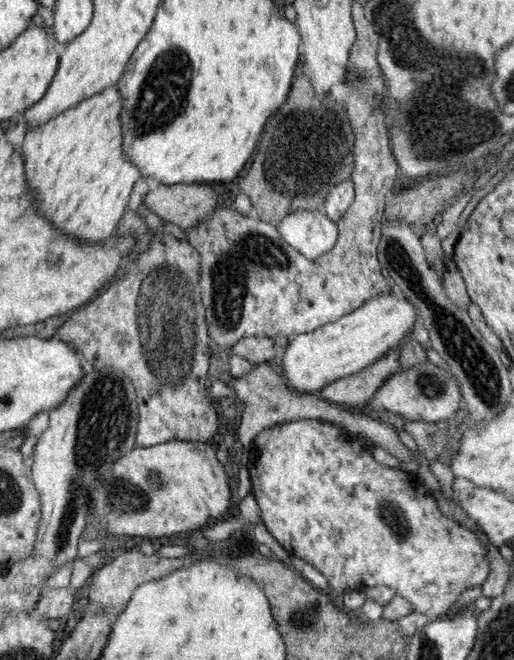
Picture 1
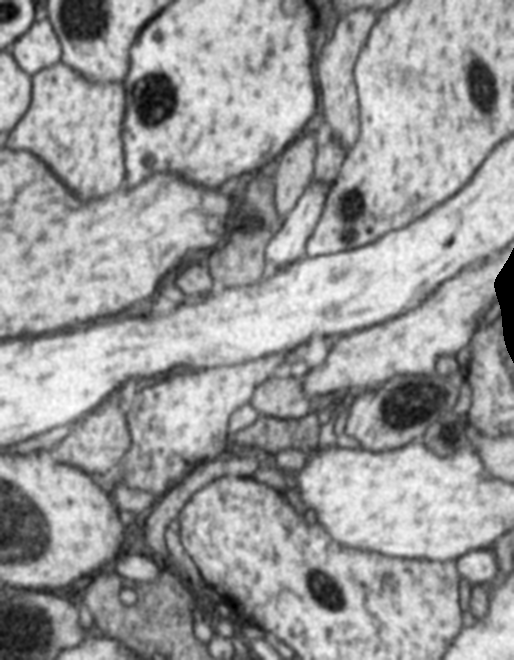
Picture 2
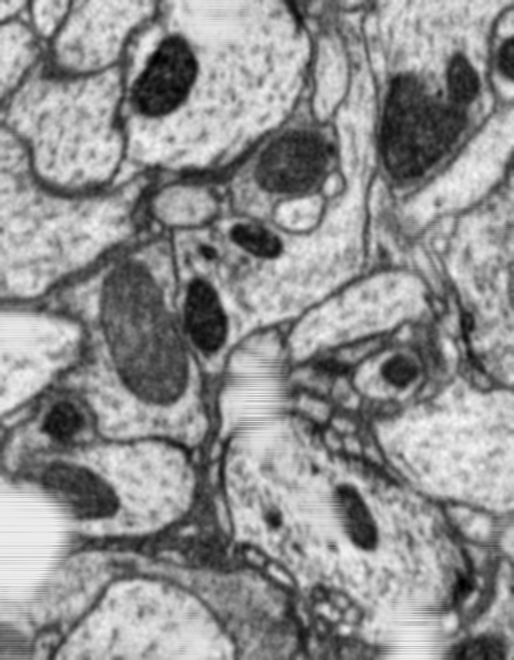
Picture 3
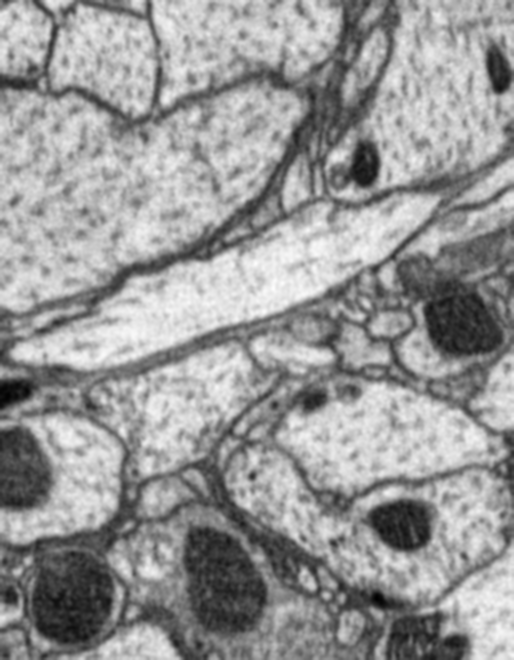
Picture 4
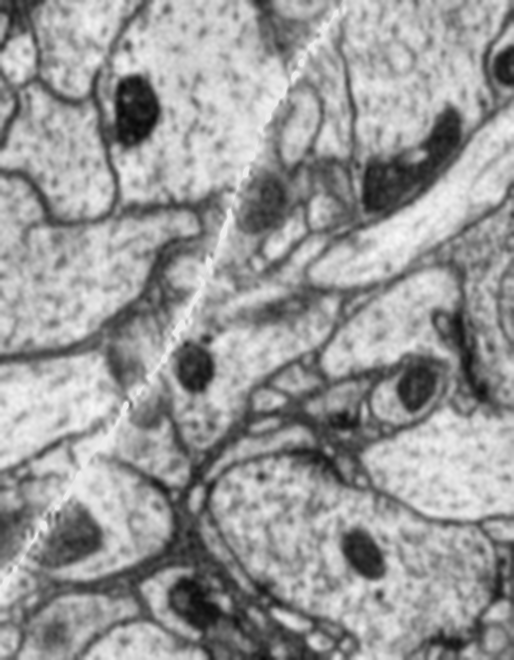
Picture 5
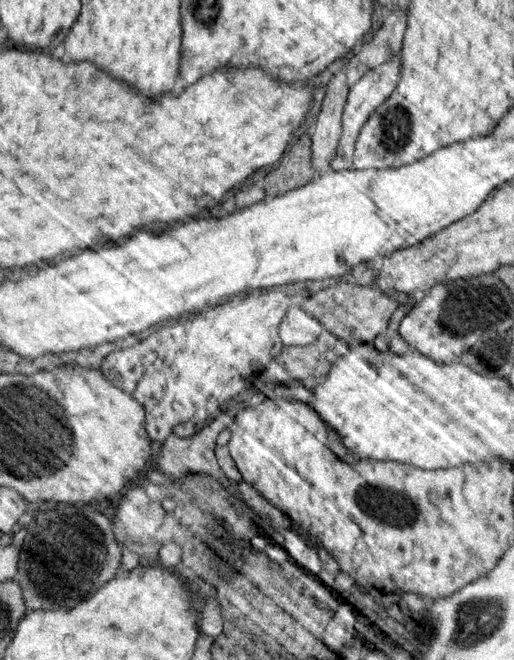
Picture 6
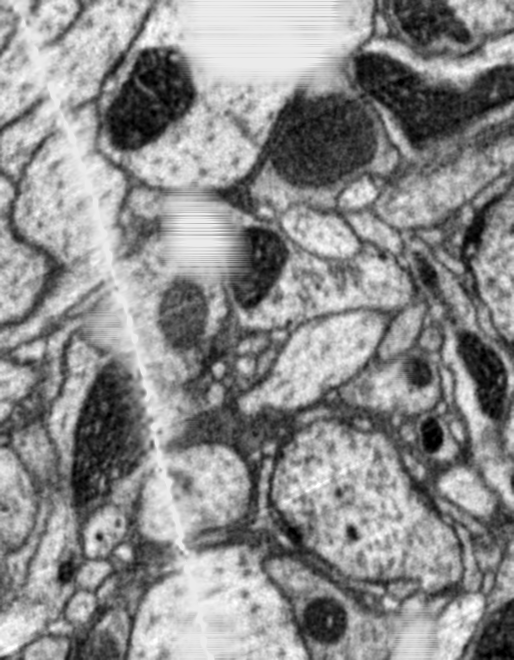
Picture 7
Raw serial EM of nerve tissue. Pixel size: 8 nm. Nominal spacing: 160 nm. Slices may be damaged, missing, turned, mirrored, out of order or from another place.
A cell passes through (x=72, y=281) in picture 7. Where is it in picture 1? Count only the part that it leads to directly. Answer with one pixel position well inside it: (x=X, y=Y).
(x=75, y=158)

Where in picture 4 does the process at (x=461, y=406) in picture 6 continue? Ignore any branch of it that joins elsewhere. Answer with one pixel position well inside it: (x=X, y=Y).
(x=348, y=433)

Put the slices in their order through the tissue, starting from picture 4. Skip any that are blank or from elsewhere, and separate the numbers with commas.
4, 6, 2, 5, 3, 1, 7

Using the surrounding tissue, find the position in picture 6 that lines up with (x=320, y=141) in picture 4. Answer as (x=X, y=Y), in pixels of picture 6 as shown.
(x=344, y=115)

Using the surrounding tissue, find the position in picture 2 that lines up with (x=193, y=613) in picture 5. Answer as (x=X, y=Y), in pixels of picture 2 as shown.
(x=159, y=629)

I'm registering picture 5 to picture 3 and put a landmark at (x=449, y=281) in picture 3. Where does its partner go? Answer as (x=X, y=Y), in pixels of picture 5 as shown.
(x=443, y=304)

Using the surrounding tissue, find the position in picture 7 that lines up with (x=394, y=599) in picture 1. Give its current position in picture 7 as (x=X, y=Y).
(x=395, y=598)

